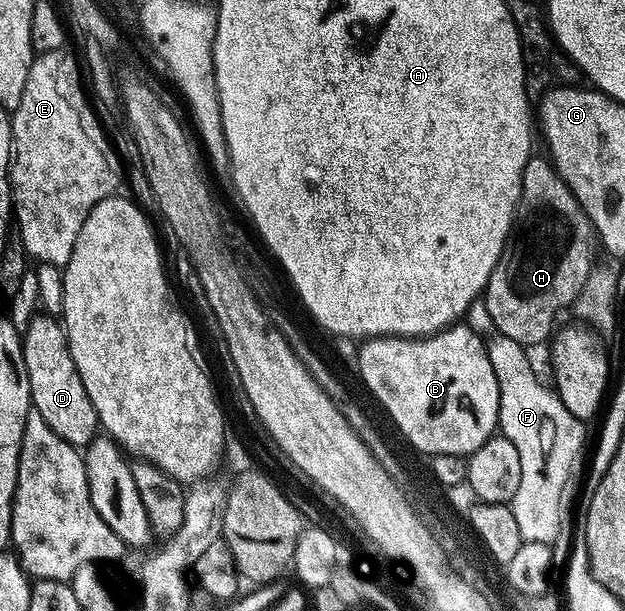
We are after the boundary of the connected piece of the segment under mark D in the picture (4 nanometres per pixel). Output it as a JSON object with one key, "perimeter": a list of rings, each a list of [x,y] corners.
{"perimeter":[[[33,316],[21,333],[25,371],[29,371],[31,403],[41,419],[45,419],[45,423],[49,423],[49,427],[53,427],[53,431],[65,439],[65,443],[85,447],[100,432],[99,416],[93,403],[89,403],[89,395],[85,395],[81,375],[77,375],[73,355],[67,346],[67,330],[54,316],[42,316]]]}

